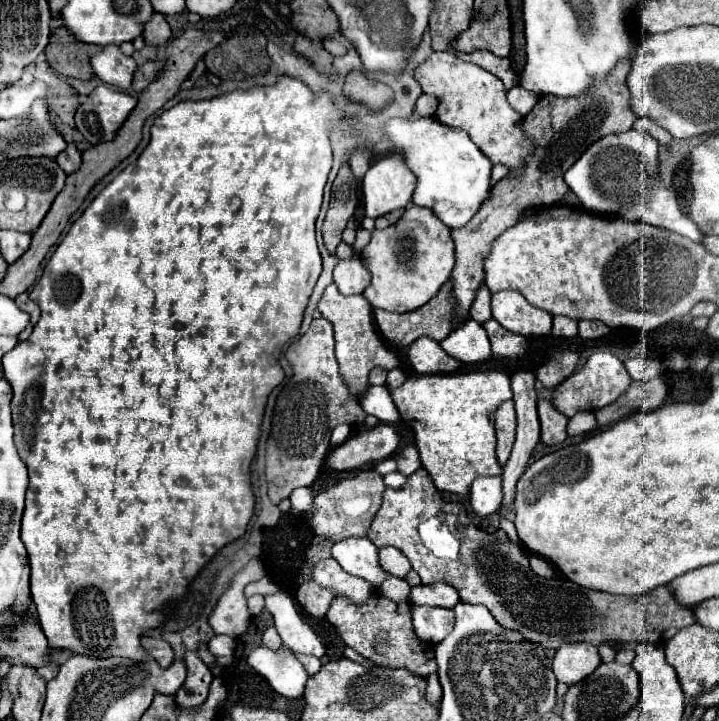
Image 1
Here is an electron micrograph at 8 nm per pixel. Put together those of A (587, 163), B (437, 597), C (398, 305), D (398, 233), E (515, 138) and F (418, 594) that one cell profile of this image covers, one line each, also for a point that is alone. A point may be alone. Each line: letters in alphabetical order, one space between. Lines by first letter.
A
B F
C D
E

